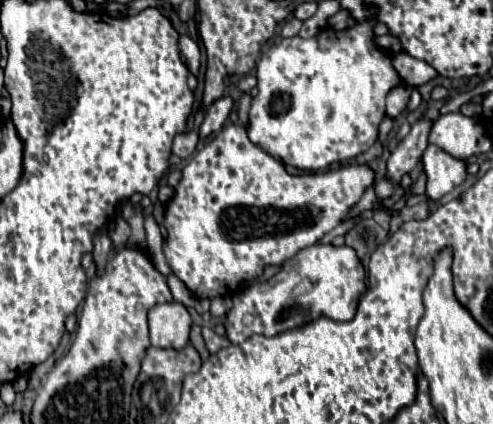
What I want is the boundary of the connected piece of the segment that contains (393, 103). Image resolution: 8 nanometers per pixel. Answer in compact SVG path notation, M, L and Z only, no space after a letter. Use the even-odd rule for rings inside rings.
M396 86L394 90L390 90L386 98L386 114L390 118L396 118L406 108L408 100L410 100L410 86Z

